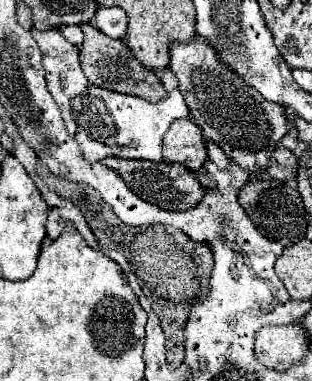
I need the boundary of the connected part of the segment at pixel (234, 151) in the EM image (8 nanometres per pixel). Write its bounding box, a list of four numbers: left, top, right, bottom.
[169,35,287,173]

